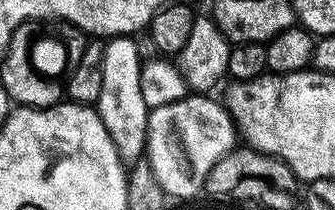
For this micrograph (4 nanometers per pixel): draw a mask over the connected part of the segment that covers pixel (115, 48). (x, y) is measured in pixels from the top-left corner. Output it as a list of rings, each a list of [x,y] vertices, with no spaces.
[[[131,36],[112,38],[103,48],[103,67],[101,68],[101,96],[97,109],[113,144],[119,153],[119,159],[125,164],[132,164],[144,157],[147,148],[147,129],[149,128],[149,111],[141,96],[141,68],[143,62],[137,56],[137,44]]]

